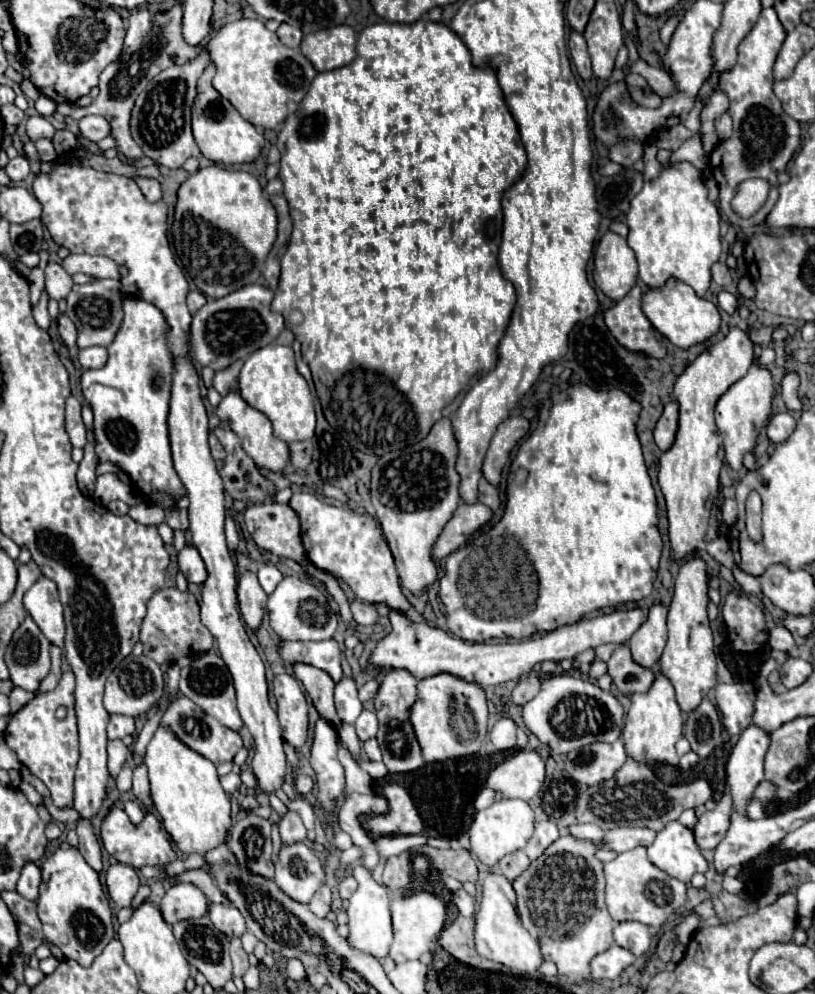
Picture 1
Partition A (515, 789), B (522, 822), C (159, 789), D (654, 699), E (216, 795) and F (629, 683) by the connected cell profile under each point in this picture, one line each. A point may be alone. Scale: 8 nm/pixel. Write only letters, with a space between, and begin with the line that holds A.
A
B
C E
D
F

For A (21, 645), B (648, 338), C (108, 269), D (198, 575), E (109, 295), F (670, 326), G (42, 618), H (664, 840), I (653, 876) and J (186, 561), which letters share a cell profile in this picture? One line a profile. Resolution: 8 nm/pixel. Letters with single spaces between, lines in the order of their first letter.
A
B
C
D J
E
F
G
H
I

